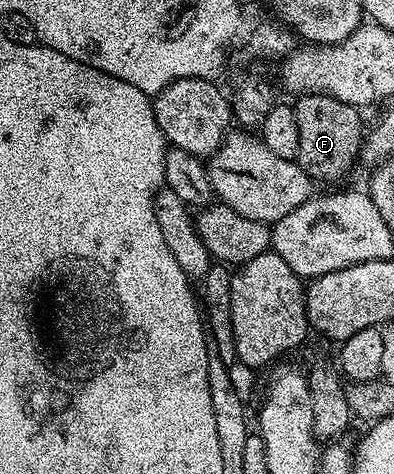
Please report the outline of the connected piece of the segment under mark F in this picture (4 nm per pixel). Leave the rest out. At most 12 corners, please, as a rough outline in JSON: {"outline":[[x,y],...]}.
{"outline":[[326,93],[296,98],[296,162],[314,182],[358,164],[358,106]]}

